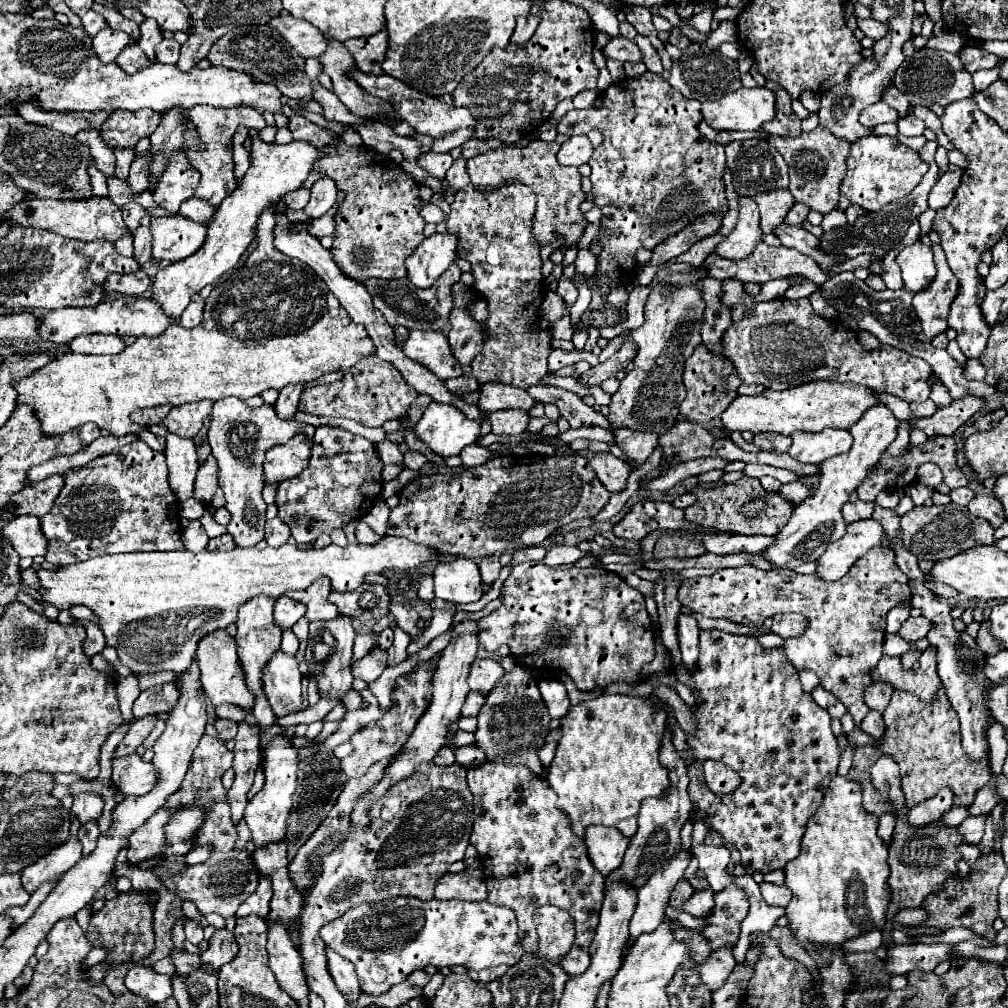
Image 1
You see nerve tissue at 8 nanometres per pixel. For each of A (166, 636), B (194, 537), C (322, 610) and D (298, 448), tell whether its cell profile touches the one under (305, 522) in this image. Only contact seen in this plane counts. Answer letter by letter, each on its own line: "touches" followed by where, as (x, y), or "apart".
A: touches (305, 543)
B: apart
C: apart
D: touches (303, 469)

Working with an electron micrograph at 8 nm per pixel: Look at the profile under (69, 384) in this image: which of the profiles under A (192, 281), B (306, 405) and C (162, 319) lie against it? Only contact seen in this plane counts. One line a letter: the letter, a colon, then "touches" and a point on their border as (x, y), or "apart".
A: touches (261, 213)
B: touches (359, 362)
C: touches (160, 334)

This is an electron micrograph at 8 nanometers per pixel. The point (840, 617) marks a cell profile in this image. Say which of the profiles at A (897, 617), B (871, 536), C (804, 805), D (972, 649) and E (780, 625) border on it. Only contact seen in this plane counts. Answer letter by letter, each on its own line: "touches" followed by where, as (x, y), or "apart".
A: touches (889, 611)
B: touches (849, 567)
C: touches (789, 660)
D: touches (903, 573)
E: touches (795, 612)

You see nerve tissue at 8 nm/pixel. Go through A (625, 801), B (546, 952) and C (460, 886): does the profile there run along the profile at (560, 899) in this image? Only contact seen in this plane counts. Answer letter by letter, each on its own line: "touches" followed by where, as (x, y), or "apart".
A: touches (563, 811)
B: touches (537, 931)
C: touches (486, 888)

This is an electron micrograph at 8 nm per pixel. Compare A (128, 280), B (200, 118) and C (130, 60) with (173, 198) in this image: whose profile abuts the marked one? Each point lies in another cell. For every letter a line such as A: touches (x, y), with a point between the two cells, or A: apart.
A: apart
B: touches (194, 167)
C: apart

